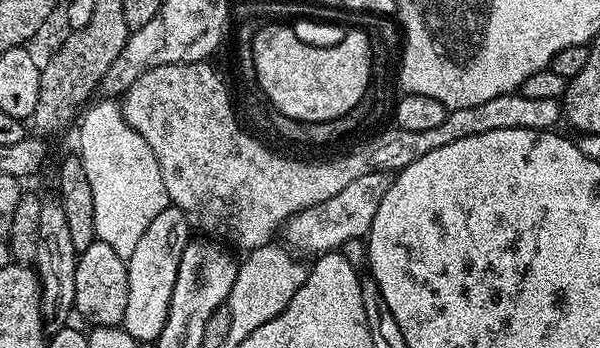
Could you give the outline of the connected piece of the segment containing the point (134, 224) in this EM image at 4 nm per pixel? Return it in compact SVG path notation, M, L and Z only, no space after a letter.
M103 97L99 101L95 106L90 104L85 107L86 115L78 126L77 153L84 164L84 172L88 172L88 184L92 184L92 208L96 210L95 239L108 244L116 256L128 260L132 252L136 252L136 244L140 244L140 236L144 236L148 224L152 224L160 212L167 210L168 199L164 179L160 176L160 164L152 148L148 148L148 140L129 126L122 115L121 105L113 97Z

